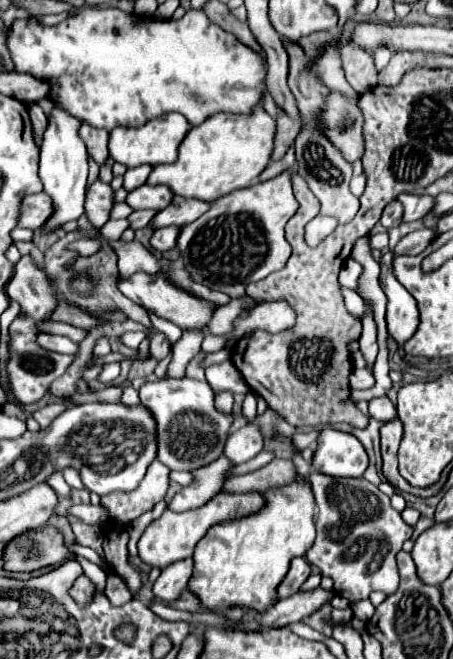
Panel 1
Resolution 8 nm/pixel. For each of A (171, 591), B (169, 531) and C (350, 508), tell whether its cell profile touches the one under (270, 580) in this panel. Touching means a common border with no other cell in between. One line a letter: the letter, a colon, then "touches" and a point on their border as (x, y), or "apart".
A: touches (192, 572)
B: touches (212, 527)
C: touches (314, 517)

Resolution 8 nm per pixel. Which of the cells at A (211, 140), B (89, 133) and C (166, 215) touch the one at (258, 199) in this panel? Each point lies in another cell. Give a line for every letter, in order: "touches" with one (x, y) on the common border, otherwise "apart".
A: touches (235, 191)
B: apart
C: touches (198, 217)

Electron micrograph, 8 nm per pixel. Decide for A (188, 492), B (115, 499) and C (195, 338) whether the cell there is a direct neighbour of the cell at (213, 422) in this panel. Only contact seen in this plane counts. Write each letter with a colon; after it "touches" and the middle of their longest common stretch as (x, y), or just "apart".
A: touches (208, 463)
B: touches (163, 463)
C: touches (175, 378)

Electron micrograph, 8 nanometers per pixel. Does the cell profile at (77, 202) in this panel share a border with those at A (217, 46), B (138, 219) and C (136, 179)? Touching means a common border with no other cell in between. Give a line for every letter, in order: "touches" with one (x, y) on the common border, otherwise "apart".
A: touches (68, 112)
B: apart
C: apart

